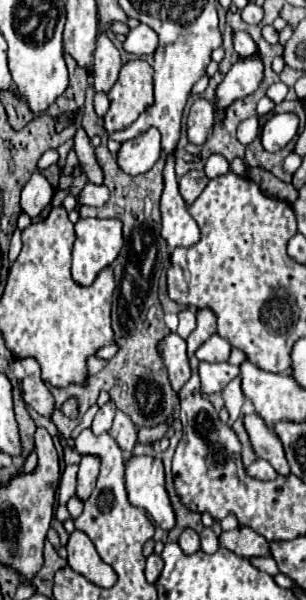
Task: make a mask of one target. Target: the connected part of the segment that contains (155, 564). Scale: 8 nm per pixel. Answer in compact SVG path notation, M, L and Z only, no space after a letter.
M151 554L151 556L147 558L147 566L145 566L145 576L147 576L147 582L149 582L149 584L155 584L155 582L157 582L157 578L159 578L159 574L161 574L161 570L163 570L161 556Z

